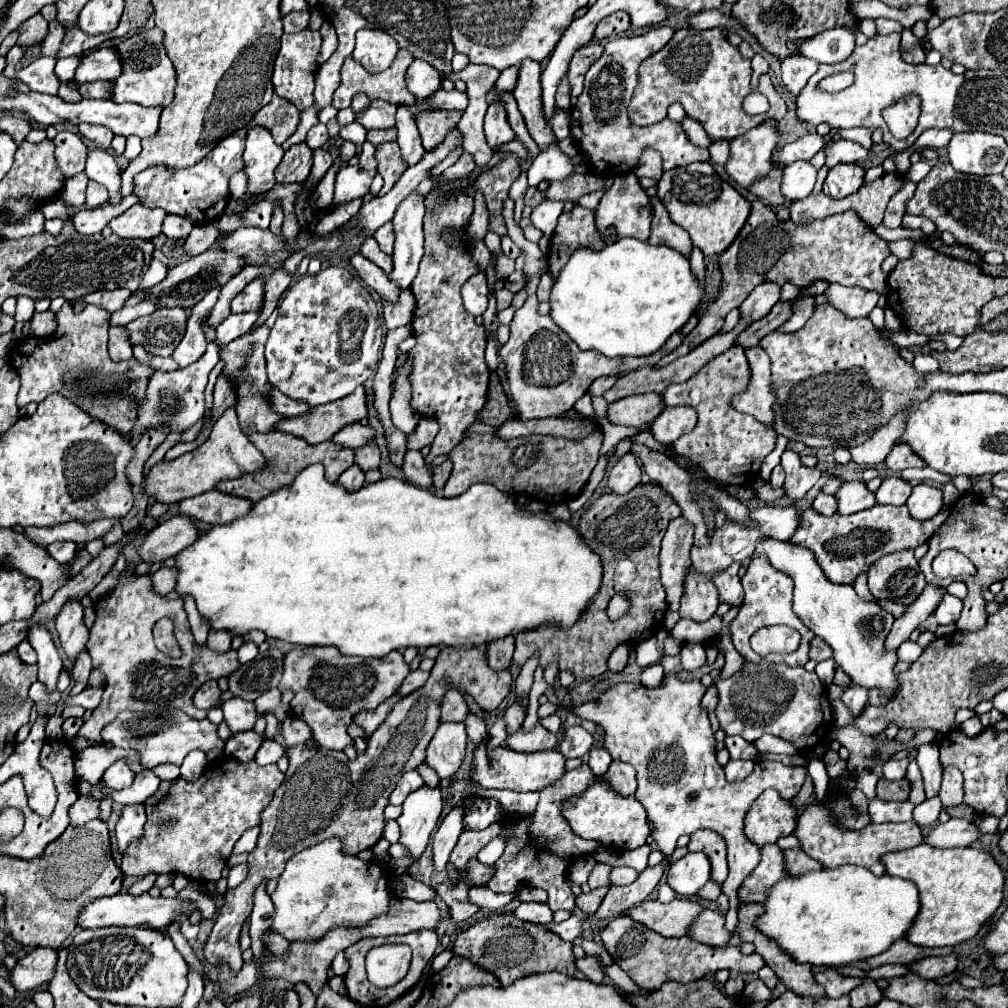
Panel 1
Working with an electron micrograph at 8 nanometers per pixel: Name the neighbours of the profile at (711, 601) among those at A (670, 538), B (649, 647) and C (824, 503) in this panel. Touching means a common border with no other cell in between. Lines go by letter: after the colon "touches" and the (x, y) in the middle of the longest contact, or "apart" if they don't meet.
A: touches (683, 587)
B: apart
C: apart

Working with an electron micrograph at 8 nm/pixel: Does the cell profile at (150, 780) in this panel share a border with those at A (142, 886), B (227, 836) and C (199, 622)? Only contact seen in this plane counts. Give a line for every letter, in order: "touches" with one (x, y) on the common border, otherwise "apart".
A: apart
B: touches (154, 792)
C: apart

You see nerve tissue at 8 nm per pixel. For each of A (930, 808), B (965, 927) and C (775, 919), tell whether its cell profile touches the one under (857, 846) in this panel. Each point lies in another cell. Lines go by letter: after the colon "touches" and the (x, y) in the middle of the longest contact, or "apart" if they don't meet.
A: touches (915, 823)
B: touches (895, 851)
C: touches (858, 865)

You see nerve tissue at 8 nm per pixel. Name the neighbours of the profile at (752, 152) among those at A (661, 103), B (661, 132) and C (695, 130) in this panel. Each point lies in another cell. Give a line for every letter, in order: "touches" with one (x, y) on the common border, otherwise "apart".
A: touches (749, 130)
B: apart
C: apart

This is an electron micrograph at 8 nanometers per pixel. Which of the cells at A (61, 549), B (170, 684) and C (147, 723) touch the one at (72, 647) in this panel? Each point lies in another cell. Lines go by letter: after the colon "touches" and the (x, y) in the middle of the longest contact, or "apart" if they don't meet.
A: apart
B: touches (88, 639)
C: apart

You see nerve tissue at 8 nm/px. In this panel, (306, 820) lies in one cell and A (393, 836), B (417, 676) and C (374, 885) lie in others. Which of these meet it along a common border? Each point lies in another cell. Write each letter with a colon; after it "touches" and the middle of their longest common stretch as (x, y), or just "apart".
A: touches (383, 828)
B: touches (417, 687)
C: touches (315, 844)

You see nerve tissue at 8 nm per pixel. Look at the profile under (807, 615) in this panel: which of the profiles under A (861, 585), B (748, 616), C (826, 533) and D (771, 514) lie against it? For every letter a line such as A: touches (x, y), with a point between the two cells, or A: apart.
A: touches (861, 597)
B: touches (792, 590)
C: touches (819, 564)
D: touches (774, 537)

